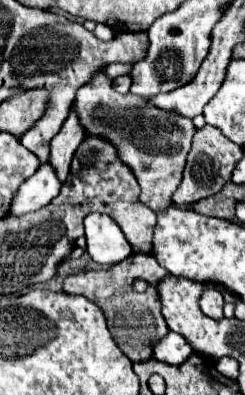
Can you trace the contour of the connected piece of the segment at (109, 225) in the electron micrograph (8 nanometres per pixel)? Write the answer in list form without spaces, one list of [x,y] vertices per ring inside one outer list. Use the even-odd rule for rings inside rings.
[[[93,212],[85,218],[85,238],[87,252],[97,264],[113,266],[133,252],[123,230],[107,214]]]

